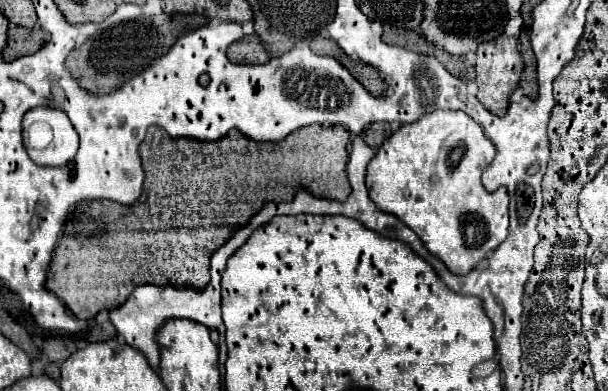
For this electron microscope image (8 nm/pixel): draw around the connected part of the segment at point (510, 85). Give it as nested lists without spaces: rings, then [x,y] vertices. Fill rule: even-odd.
[[[501,35],[489,43],[479,45],[475,71],[477,71],[477,85],[479,85],[477,99],[481,101],[481,105],[487,111],[503,117],[509,107],[509,95],[513,93],[513,89],[517,89],[521,73],[523,73],[523,59],[519,53],[519,41],[515,41],[515,37]]]

